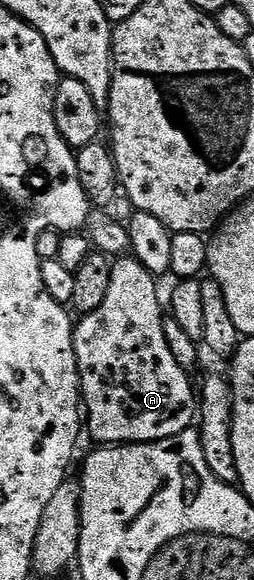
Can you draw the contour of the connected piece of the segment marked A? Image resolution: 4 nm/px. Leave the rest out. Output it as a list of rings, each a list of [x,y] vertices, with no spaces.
[[[132,256],[117,258],[111,268],[111,288],[107,288],[107,300],[95,308],[95,312],[80,315],[79,321],[73,328],[73,347],[75,348],[75,360],[77,361],[77,381],[79,383],[79,393],[83,403],[83,418],[87,423],[87,434],[94,438],[94,443],[108,444],[110,446],[124,446],[131,442],[158,442],[164,438],[169,438],[173,434],[178,434],[190,429],[193,423],[193,388],[189,384],[190,376],[187,370],[176,362],[167,344],[167,336],[163,336],[163,324],[166,315],[163,313],[163,298],[157,295],[158,279],[154,278],[139,260]]]

